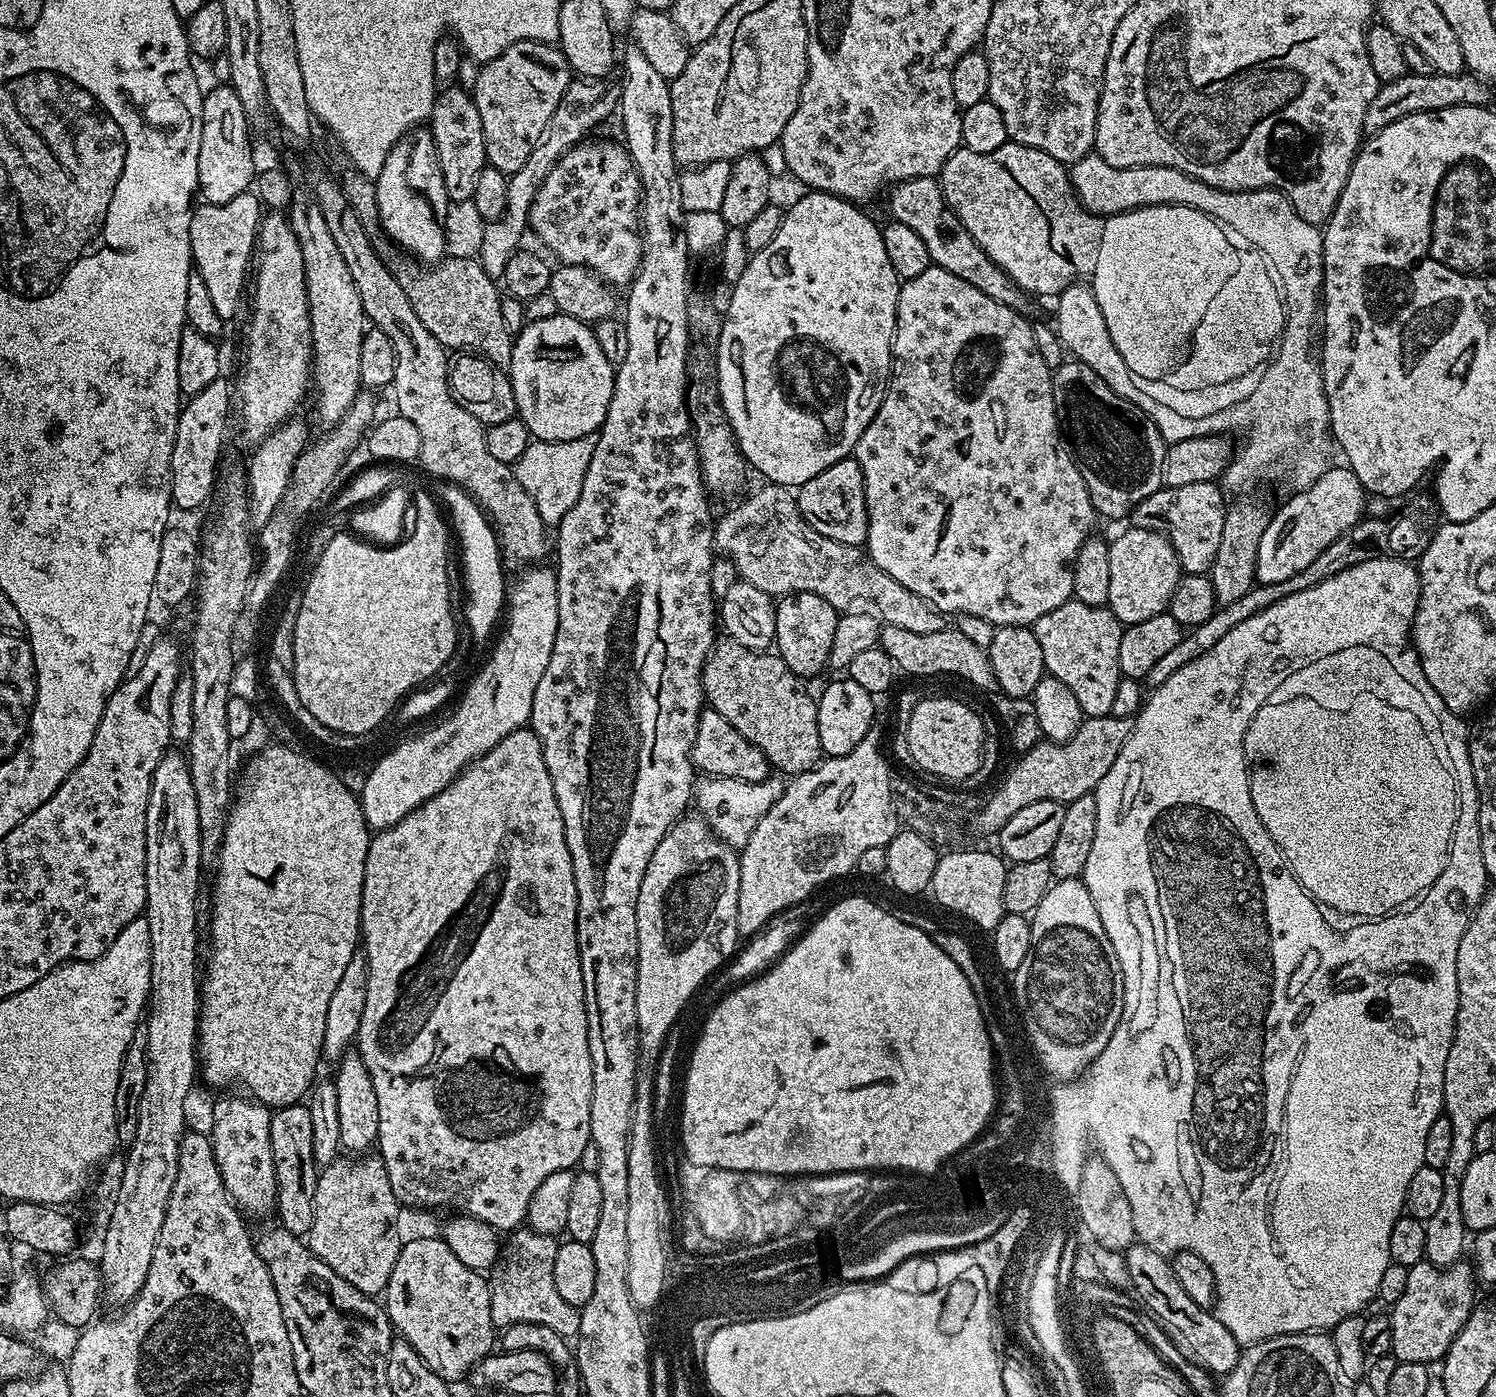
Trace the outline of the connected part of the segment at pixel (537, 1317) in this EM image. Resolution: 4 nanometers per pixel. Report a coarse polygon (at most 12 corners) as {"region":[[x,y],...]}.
{"region":[[521,1226],[490,1269],[497,1329],[534,1322],[580,1334],[554,1286],[557,1241]]}

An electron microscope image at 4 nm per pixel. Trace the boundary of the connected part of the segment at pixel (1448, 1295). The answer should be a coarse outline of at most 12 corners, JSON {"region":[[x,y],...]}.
{"region":[[1471,1263],[1408,1269],[1391,1355],[1443,1361],[1478,1303]]}

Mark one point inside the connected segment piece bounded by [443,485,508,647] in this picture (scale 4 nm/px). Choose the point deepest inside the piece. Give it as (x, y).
(486, 588)

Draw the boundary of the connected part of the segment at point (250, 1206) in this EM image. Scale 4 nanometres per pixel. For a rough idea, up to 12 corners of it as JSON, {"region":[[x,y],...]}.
{"region":[[248,1096],[212,1108],[210,1139],[241,1213],[276,1212],[273,1109]]}

